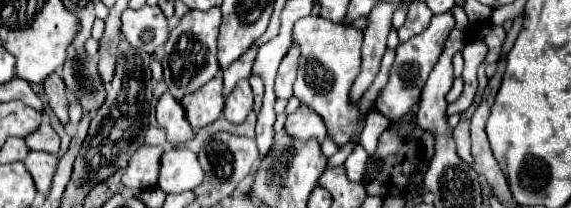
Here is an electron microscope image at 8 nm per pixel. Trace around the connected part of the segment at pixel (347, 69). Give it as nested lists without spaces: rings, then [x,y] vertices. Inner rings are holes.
[[[306,16],[294,26],[294,44],[300,46],[300,68],[293,85],[293,94],[301,104],[312,108],[322,116],[328,136],[334,140],[338,148],[354,142],[358,144],[360,132],[364,128],[368,112],[360,112],[360,104],[350,100],[350,86],[358,76],[362,62],[362,32],[352,26],[340,26],[324,18]],[[297,81],[297,82],[296,82]],[[301,94],[308,94],[304,96]]]

